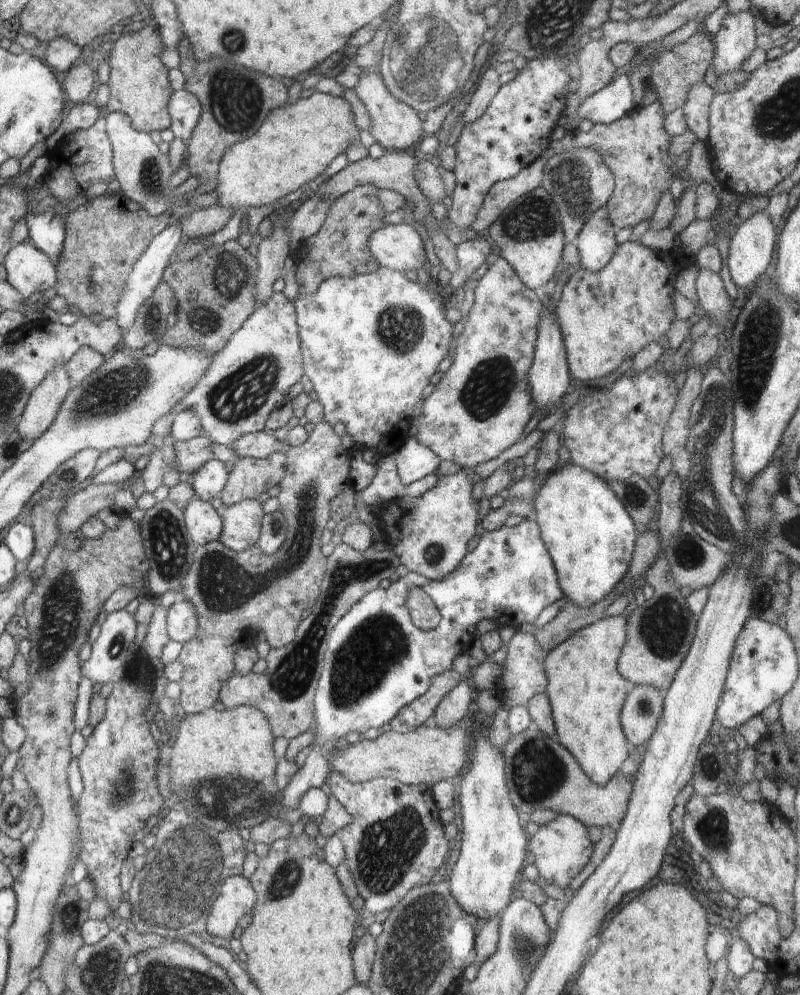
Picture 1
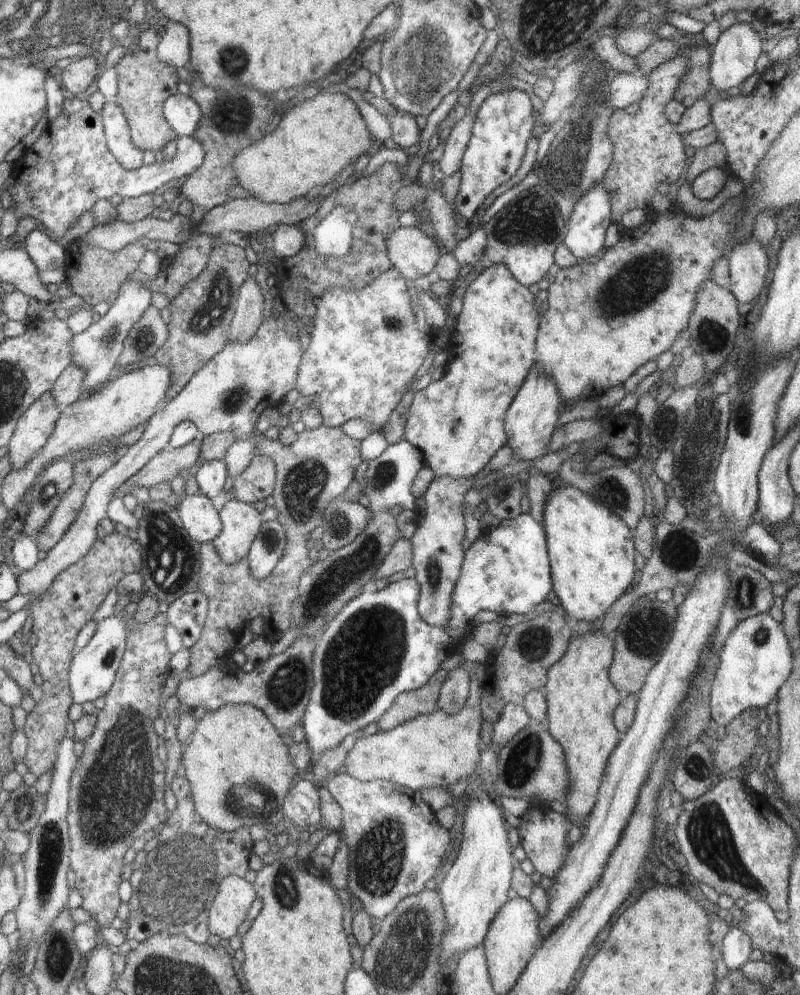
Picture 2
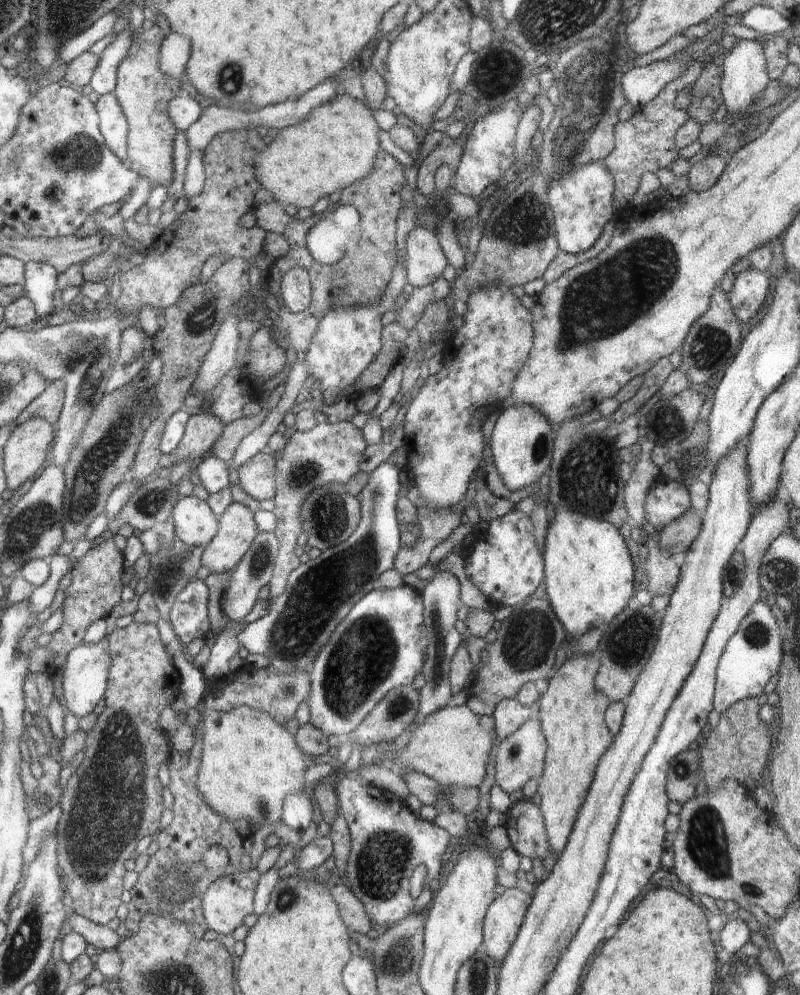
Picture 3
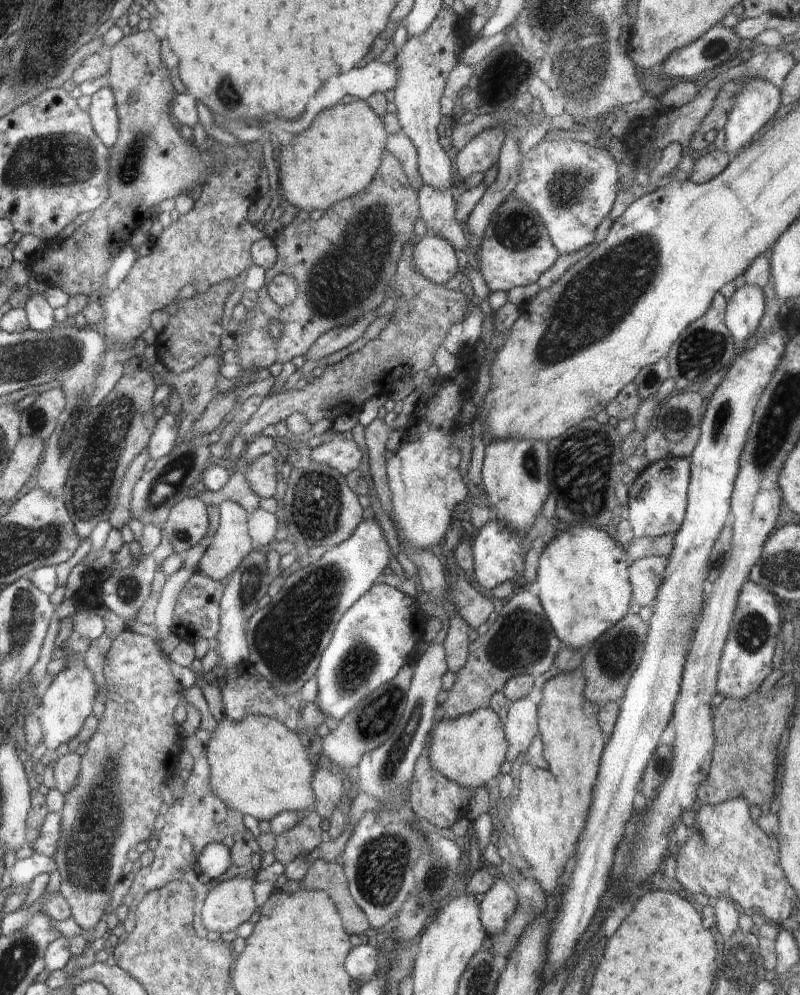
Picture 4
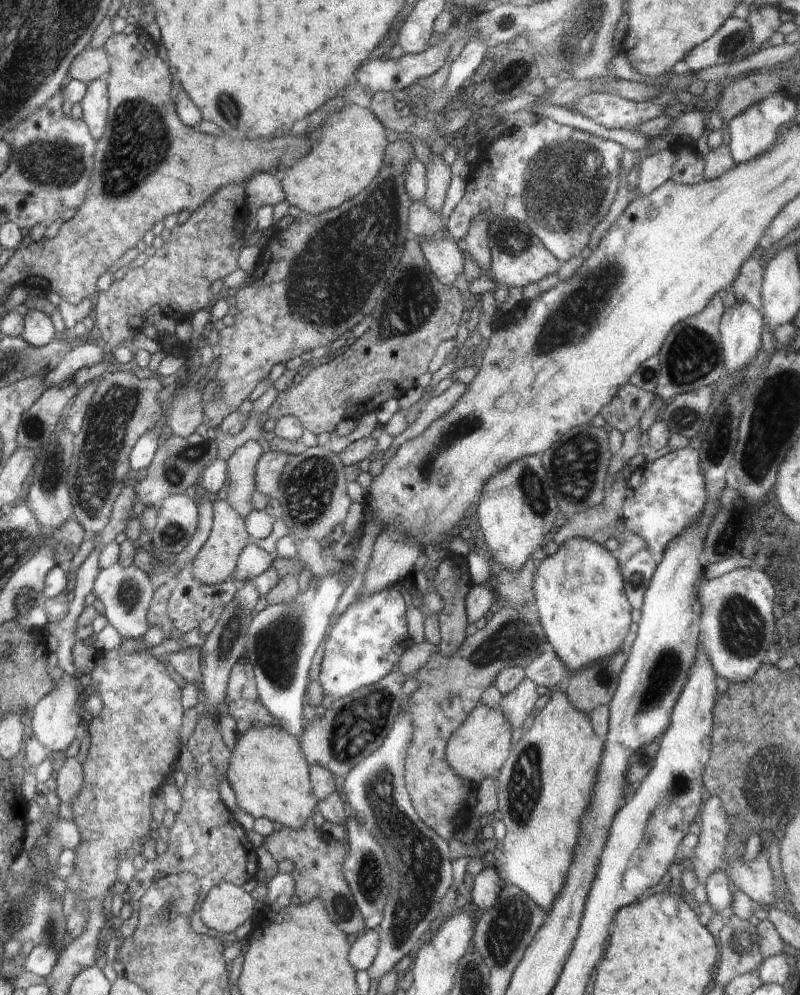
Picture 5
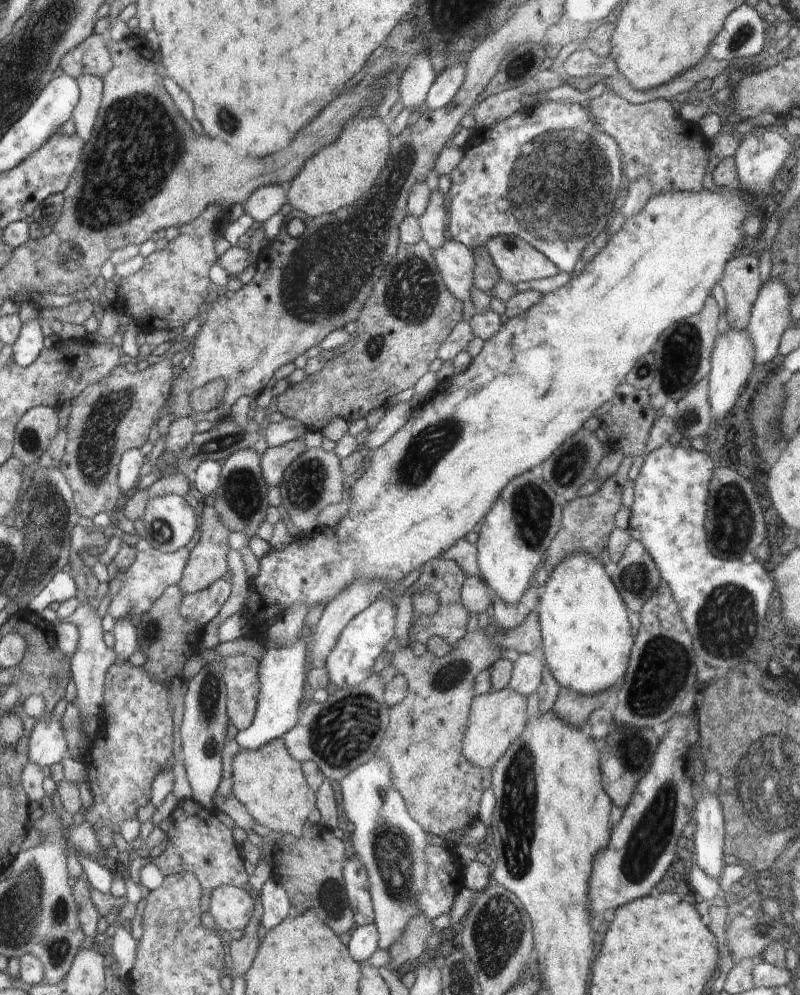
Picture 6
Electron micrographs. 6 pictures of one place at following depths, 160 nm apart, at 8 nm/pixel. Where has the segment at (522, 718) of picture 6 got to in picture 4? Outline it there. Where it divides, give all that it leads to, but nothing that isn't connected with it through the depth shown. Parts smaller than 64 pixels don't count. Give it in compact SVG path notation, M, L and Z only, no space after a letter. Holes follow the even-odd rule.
M479 708L455 719L436 722L428 740L429 764L448 780L469 790L485 787L501 769L507 753L504 721L491 709Z

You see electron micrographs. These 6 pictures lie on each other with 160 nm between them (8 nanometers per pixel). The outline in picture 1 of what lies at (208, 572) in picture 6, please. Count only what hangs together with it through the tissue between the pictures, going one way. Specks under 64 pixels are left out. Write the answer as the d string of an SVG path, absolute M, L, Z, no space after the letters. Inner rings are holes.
M258 499L242 500L231 506L222 508L224 518L224 535L220 536L220 543L234 552L250 549L256 544L260 535L260 522L263 522L262 504Z

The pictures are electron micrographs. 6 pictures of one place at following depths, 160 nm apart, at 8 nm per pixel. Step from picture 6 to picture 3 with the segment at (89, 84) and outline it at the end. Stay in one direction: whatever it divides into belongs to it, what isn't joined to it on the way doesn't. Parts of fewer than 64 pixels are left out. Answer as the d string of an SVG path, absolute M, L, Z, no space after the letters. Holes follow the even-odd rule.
M114 92L100 95L95 107L99 113L99 128L102 130L106 143L121 161L127 160L127 132L129 126Z

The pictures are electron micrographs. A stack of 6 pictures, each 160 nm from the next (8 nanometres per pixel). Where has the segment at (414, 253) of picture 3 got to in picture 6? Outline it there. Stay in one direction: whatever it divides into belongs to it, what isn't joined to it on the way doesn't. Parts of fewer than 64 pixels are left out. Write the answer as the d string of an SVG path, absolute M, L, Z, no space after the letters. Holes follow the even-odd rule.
M448 237L442 246L433 250L433 257L447 289L460 302L470 299L475 267L472 250Z

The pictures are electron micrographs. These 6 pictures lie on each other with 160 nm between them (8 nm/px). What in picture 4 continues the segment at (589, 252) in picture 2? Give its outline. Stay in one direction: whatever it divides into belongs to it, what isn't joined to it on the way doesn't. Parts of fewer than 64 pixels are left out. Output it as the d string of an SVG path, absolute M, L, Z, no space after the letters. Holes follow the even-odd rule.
M543 138L527 154L523 154L519 181L514 187L512 198L528 203L529 207L537 212L556 250L560 255L567 255L583 249L594 241L596 229L611 213L614 201L618 198L620 178L620 168L606 148L594 146L592 142L584 144L566 138L553 138L552 142L548 142Z

